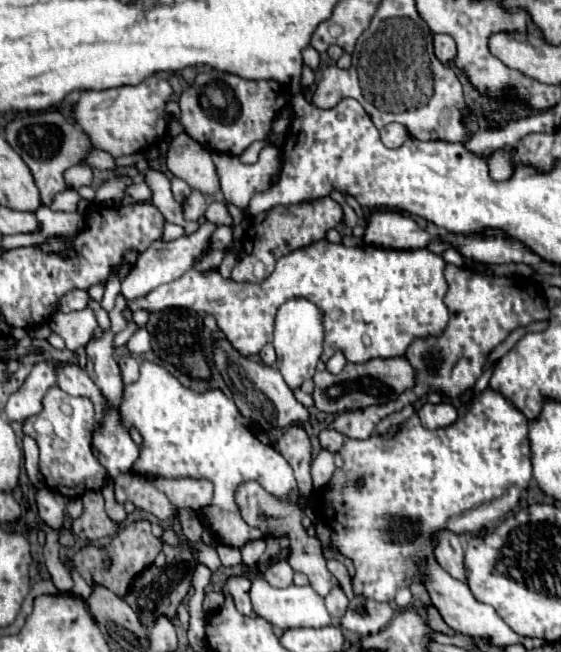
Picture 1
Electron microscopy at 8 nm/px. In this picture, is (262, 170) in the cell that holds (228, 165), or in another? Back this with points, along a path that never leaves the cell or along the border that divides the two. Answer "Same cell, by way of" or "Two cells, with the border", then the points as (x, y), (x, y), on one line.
Same cell, by way of (245, 170)

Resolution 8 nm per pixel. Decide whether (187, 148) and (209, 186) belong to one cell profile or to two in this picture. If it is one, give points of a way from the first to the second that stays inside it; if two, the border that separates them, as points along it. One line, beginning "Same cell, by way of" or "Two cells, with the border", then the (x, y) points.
Same cell, by way of (209, 185)

